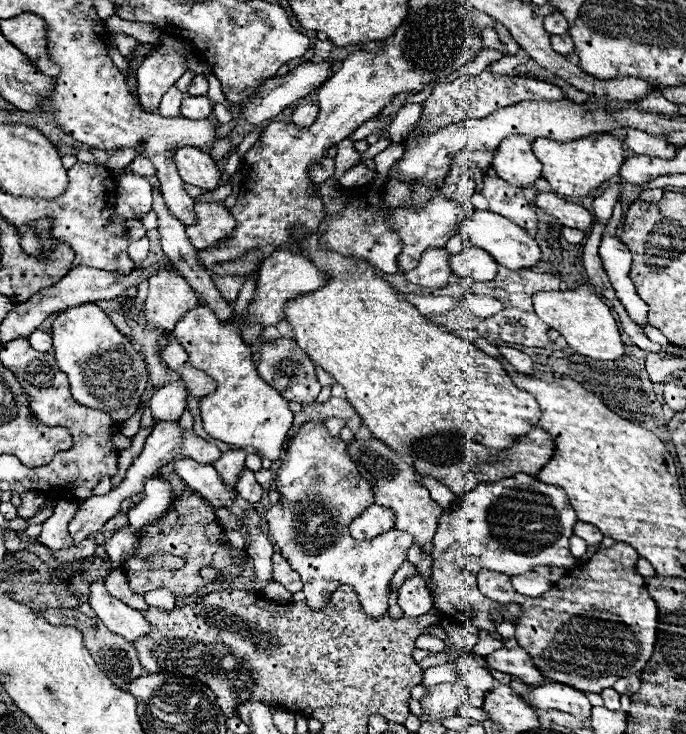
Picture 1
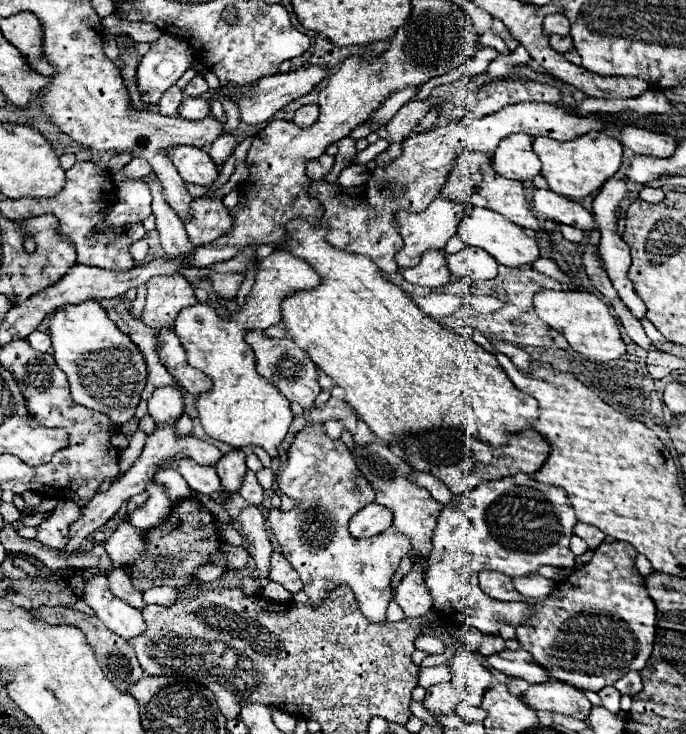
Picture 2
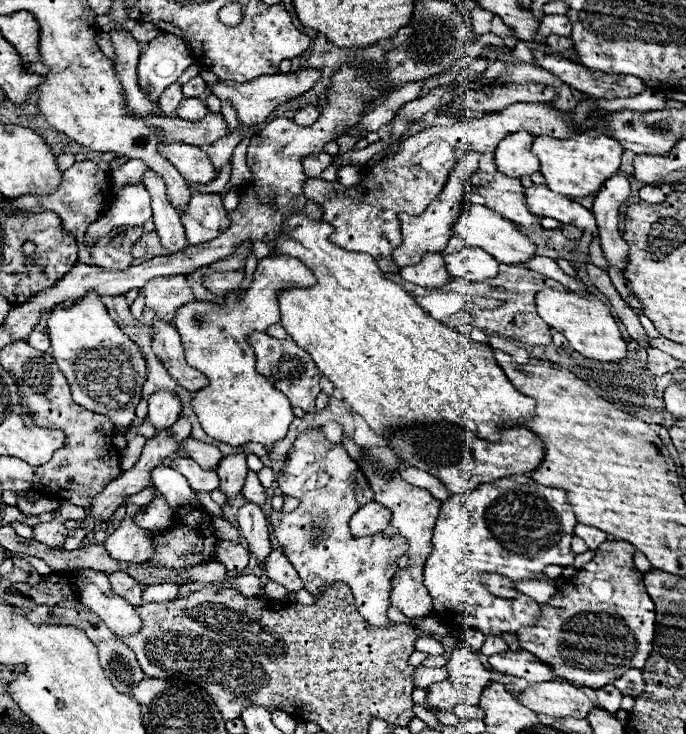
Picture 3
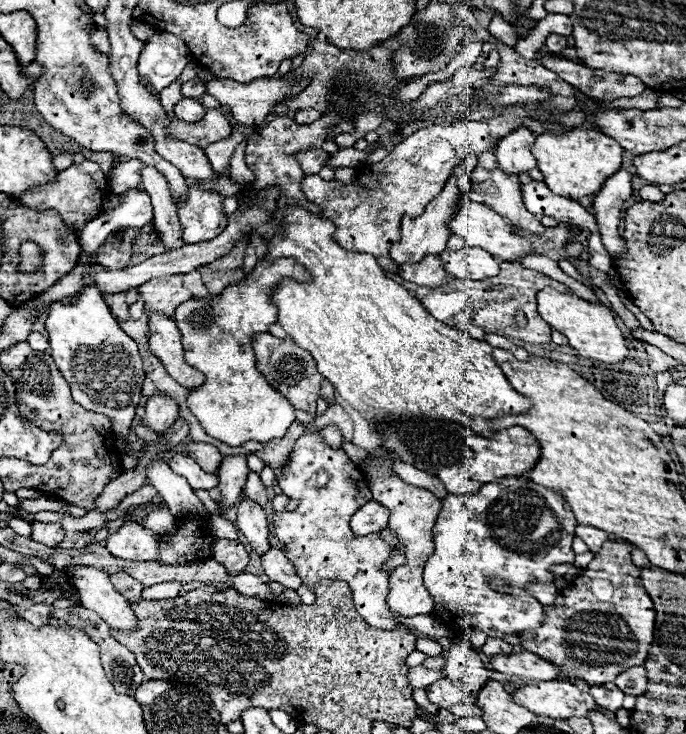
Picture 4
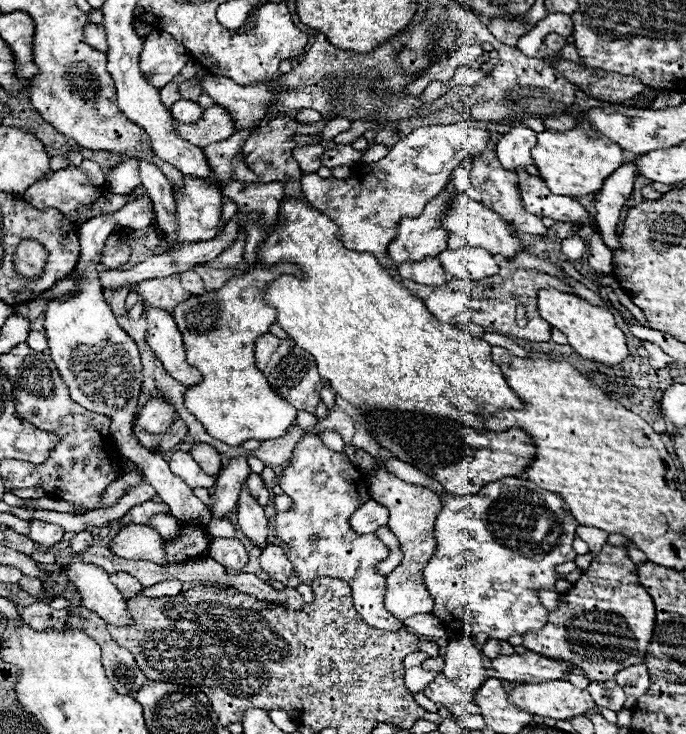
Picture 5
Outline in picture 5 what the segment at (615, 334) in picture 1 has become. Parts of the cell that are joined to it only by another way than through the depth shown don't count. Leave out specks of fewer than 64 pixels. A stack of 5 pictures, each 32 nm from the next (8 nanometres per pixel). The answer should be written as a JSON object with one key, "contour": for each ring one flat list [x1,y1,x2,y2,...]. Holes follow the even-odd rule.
{"contour":[[544,288,538,292,538,312,554,328,562,330,568,336,570,346,586,360,594,360,602,364,620,364,630,356,626,346,626,336,616,326,612,312,608,312,606,308,592,306,586,300,578,298,576,294,560,292,556,288]]}

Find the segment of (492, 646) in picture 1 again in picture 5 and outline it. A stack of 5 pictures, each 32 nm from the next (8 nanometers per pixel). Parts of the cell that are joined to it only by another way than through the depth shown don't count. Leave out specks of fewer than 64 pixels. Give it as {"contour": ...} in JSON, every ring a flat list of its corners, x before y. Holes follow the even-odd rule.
{"contour":[[488,638,488,642,482,646,482,654,490,660,498,658,498,656,506,656,506,654,514,654,514,646,508,644,506,640,496,640,496,638]]}

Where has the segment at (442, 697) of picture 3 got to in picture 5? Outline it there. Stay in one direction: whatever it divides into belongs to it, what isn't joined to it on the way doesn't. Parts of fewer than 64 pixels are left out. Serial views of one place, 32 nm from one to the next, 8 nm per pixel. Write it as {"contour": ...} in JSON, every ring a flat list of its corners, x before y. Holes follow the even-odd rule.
{"contour":[[442,674,434,678,432,684,428,684,428,688,424,690,424,694,430,698,430,700,436,700,440,702,442,706,452,706,452,704,458,704,464,700,466,692,462,692,462,688,458,688,456,684,452,684,450,680,446,680]]}

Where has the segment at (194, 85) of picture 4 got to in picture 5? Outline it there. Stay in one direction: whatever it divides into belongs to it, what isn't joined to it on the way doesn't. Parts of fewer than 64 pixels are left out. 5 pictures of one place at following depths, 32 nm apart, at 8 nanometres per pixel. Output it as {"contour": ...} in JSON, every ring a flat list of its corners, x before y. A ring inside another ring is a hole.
{"contour":[[186,80,186,82,182,82,180,88,178,88,178,94,182,98,186,98,186,100,196,100,202,94,202,90,198,88,198,80]]}

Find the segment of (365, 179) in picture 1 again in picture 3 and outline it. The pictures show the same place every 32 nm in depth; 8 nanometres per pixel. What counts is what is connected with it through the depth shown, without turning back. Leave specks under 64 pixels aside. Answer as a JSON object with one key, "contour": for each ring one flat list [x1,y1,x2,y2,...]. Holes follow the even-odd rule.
{"contour":[[344,166,344,168,338,170,336,180,338,180,340,184,358,184,358,180,362,178,360,170,362,170,360,166]]}

